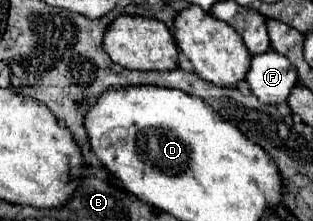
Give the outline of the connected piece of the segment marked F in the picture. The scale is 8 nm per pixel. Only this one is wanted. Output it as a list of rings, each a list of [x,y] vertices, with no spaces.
[[[279,52],[255,54],[247,72],[251,92],[265,104],[285,104],[297,84],[297,68]]]

